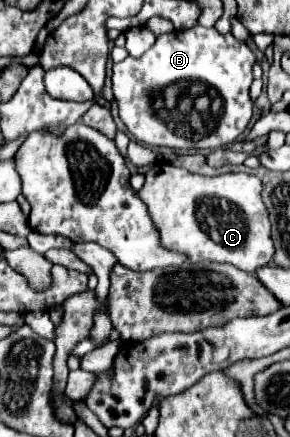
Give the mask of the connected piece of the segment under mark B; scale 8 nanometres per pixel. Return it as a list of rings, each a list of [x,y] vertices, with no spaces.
[[[196,26],[162,34],[140,58],[128,56],[124,62],[112,66],[112,88],[120,108],[120,120],[126,124],[128,132],[146,146],[168,146],[178,150],[212,150],[226,146],[246,130],[252,116],[248,92],[254,64],[256,56],[244,42],[238,42],[232,34],[222,36],[216,28]]]

